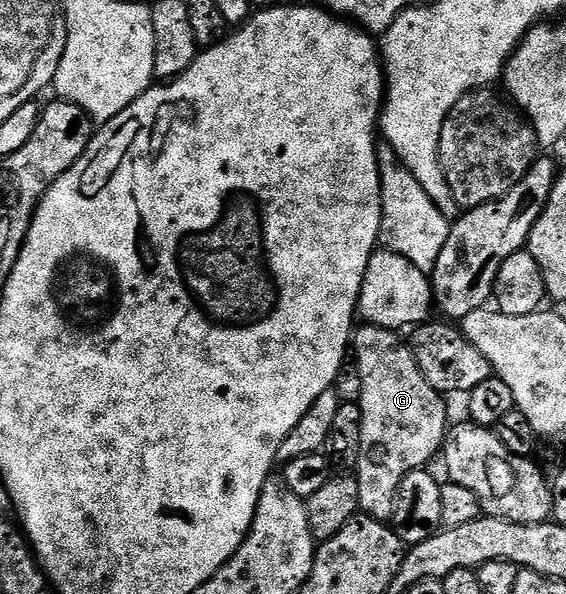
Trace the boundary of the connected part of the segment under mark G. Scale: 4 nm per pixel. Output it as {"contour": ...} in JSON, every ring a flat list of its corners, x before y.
{"contour":[[361,325,351,336,352,354,357,354,355,366,361,378,361,445,355,474,359,485,361,511,372,519,384,520,392,512,397,490,407,477,407,473,419,471,430,466,433,458,442,454,445,437,449,433,451,420,445,408,446,396,437,391,423,377,413,356,413,348,400,339,396,330,387,327]]}

